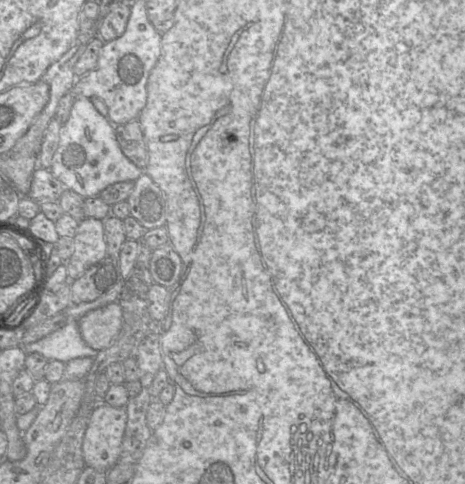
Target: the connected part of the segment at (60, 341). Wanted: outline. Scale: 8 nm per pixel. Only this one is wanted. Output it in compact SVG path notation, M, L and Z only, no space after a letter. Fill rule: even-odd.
M123 281L94 301L70 305L65 311L66 323L63 327L46 337L28 344L21 345L26 354L38 353L48 361L56 360L67 363L73 359L89 357L95 358L98 351L90 348L82 339L78 321L86 313L117 302L123 289Z

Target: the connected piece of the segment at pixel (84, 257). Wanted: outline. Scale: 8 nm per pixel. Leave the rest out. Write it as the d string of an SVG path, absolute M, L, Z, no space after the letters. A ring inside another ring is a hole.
M84 218L79 221L73 242L74 252L65 263L71 281L107 256L103 220Z

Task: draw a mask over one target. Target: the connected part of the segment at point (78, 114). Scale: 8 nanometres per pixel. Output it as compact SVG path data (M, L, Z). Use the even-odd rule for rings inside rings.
M76 96L74 100L70 116L61 127L59 146L49 170L67 189L84 199L98 196L115 183L135 182L144 173L123 154L115 125L101 115L85 96Z

